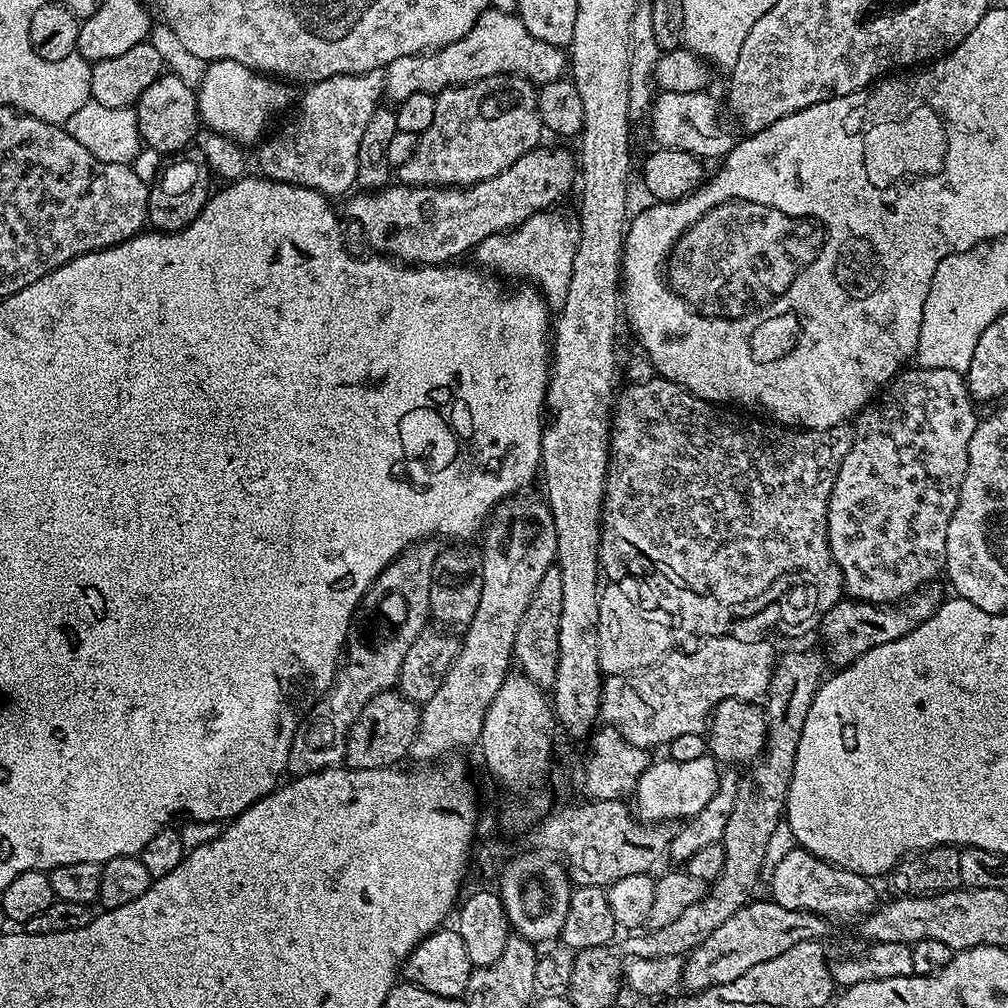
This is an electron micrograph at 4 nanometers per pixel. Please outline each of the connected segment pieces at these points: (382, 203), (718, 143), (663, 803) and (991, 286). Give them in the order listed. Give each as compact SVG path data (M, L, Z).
M537 146L522 154L502 174L463 188L435 188L389 183L387 188L360 190L343 201L343 215L364 231L371 251L409 266L447 264L499 232L510 232L539 212L557 207L578 180L578 160L564 148Z
M705 90L703 92L691 92L690 94L674 94L673 92L660 92L659 95L653 99L652 106L650 109L650 121L652 120L652 136L657 141L655 142L659 147L669 148L670 150L682 150L683 152L689 152L691 156L697 158L705 158L704 156L717 156L717 158L723 158L727 156L728 152L736 143L738 143L737 137L732 137L732 132L727 128L726 125L720 121L720 108L722 112L722 104L715 100L711 96L711 91Z
M711 754L694 758L691 762L674 762L667 758L649 763L642 778L636 783L634 793L635 811L645 822L687 822L697 816L714 798L720 788L721 765Z
M1003 239L985 242L965 252L949 254L946 258L942 258L942 262L938 262L938 270L934 270L934 278L930 282L930 294L926 294L922 330L916 347L915 359L918 361L919 367L945 368L961 374L967 374L970 370L970 362L974 359L974 349L978 347L978 338L982 338L982 330L986 330L986 326L990 326L990 322L994 322L994 318L998 318L998 314L1002 314L1006 310L1006 304L1004 304L1004 243Z

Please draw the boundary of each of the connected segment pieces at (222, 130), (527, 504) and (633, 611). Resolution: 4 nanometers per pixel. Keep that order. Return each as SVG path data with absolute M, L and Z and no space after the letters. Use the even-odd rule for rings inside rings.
M233 59L213 60L205 67L203 78L196 87L197 111L209 131L228 136L237 143L250 144L263 137L262 132L273 113L291 107L290 88L289 83L258 73Z
M509 498L497 504L482 529L482 598L478 598L478 610L474 610L474 618L462 633L460 653L458 658L454 658L454 666L450 666L446 678L442 678L442 686L438 686L434 698L430 698L420 708L418 734L410 753L411 759L416 759L416 762L440 762L459 753L456 752L459 748L468 748L471 744L473 747L479 741L486 710L490 710L494 694L502 690L502 682L514 664L512 647L514 634L518 634L518 622L522 622L522 614L526 614L526 606L530 606L530 598L534 598L534 590L538 590L538 582L542 582L542 574L546 574L546 570L556 563L556 531L552 511L548 509L547 503L535 504L532 500L520 499L524 498Z
M605 583L598 606L598 646L600 647L598 662L601 673L605 677L627 676L641 672L643 668L649 668L663 656L667 656L673 647L673 629L669 621L664 620L651 616L644 608L639 608L635 598L626 589L619 588L616 584Z

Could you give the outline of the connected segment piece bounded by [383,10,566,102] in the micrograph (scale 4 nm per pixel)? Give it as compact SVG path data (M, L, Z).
M489 10L483 12L478 18L478 22L458 42L450 42L446 46L437 48L430 52L419 52L410 54L406 58L394 58L384 73L383 95L392 99L392 102L399 102L410 98L410 94L435 94L454 88L457 84L469 84L482 78L491 76L524 76L526 79L543 86L561 79L566 72L566 52L558 46L550 46L550 42L542 42L542 38L534 38L530 30L520 21L519 16L510 12L497 12Z

